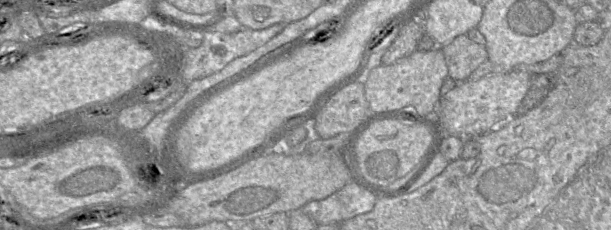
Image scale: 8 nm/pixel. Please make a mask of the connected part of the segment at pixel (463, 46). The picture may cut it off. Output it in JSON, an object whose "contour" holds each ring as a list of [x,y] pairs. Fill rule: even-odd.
{"contour":[[[467,34],[454,38],[442,47],[449,77],[464,82],[482,63],[488,60],[485,46],[472,41]]]}

